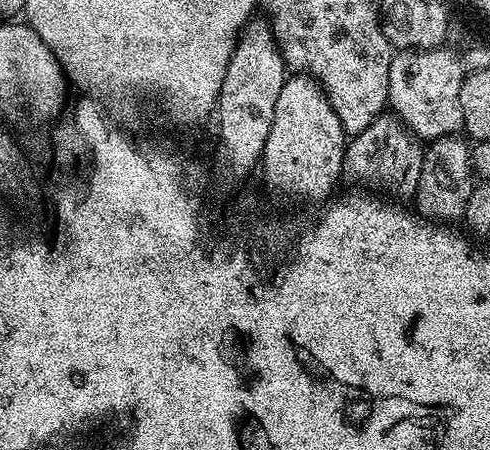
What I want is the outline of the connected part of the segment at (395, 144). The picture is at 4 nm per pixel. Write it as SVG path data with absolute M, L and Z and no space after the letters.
M383 113L363 129L363 133L352 136L346 142L345 156L341 166L344 182L358 183L358 188L373 193L386 191L389 195L398 195L401 199L412 200L417 194L419 169L423 169L425 147L396 115Z

